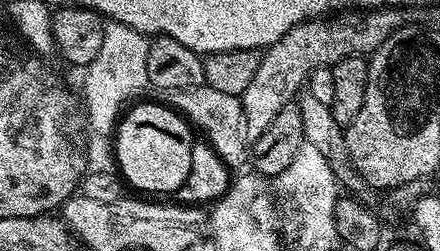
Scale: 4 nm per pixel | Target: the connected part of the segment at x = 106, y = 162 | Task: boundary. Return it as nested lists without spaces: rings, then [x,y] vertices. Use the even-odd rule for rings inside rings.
[[[111,20],[104,30],[104,42],[96,58],[92,58],[92,62],[85,65],[86,77],[82,80],[82,96],[86,99],[86,124],[90,127],[90,141],[84,147],[84,160],[91,172],[112,174],[116,171],[114,137],[119,119],[127,105],[137,101],[141,97],[138,95],[150,88],[149,49],[150,40],[143,32]]]

